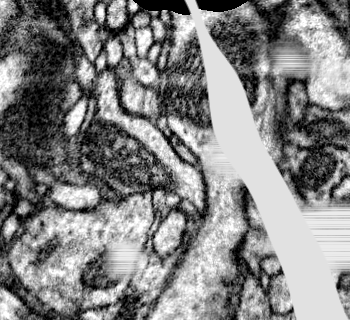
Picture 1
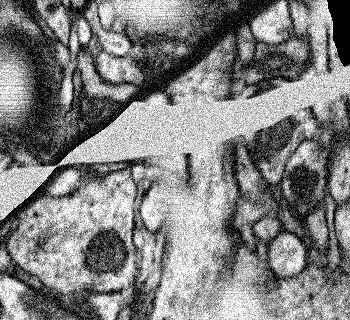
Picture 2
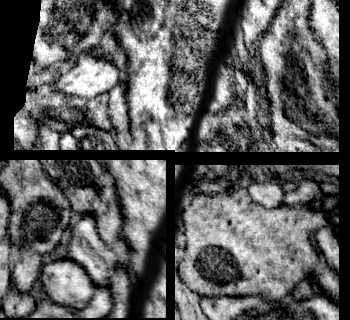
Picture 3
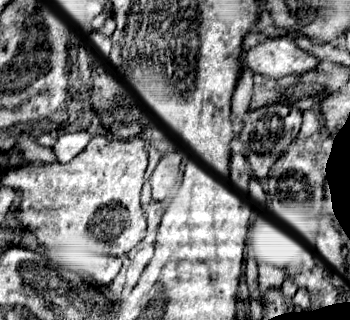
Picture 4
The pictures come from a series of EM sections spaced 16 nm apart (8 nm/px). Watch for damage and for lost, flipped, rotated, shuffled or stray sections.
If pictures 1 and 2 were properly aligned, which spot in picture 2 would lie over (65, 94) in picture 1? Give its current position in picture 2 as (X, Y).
(50, 77)

